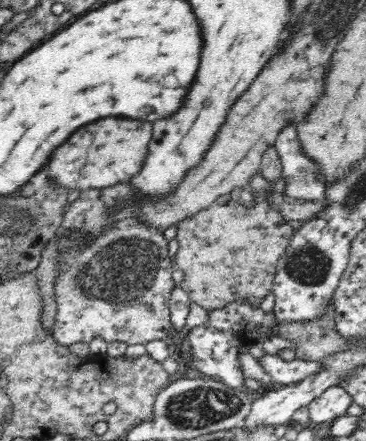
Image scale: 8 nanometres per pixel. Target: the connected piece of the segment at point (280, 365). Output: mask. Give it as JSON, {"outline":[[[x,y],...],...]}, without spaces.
{"outline":[[[264,354],[258,359],[261,368],[271,376],[277,386],[296,384],[303,381],[308,375],[323,371],[323,361],[305,361],[295,358],[292,361],[284,361],[278,354]]]}

